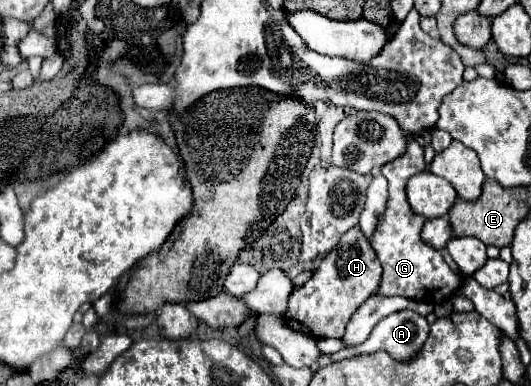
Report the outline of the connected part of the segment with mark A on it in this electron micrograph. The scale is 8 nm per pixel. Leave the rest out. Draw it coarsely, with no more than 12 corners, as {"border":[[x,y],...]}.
{"border":[[413,310],[383,318],[361,346],[330,357],[387,350],[409,360],[421,350],[429,322]]}

